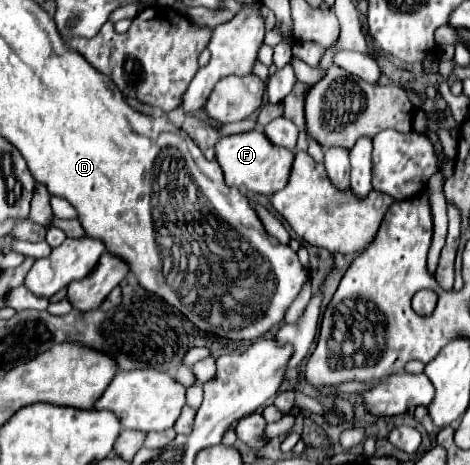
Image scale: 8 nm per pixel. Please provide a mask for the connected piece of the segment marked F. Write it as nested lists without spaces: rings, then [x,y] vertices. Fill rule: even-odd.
[[[260,130],[244,132],[244,134],[234,134],[234,136],[224,136],[216,142],[216,160],[224,172],[226,184],[234,188],[246,188],[254,194],[264,194],[272,196],[274,192],[282,190],[288,182],[290,176],[290,166],[294,160],[294,152],[286,148],[272,146],[268,138]]]

